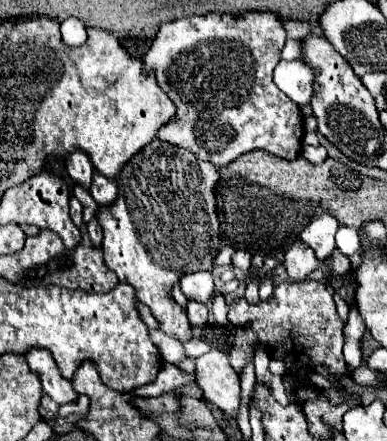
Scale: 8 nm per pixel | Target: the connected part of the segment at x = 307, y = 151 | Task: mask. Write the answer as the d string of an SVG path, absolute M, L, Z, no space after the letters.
M304 145L304 149L302 149L302 155L310 161L310 163L322 163L328 155L326 155L326 149L322 147L322 145L318 145L318 147L310 147L310 145Z

